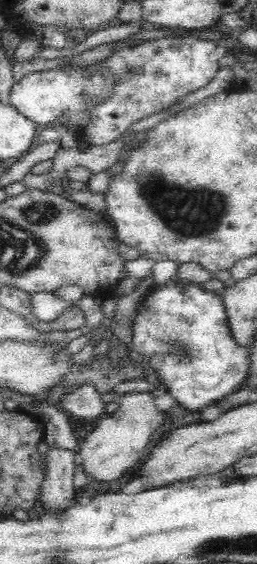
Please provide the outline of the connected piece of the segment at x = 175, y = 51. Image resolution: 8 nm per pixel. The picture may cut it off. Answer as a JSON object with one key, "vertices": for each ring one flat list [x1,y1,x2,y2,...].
{"vertices":[[194,36,160,38,137,47,119,49,108,58,111,72,120,72,122,64,133,64,142,68,143,73,122,81,116,87,115,95,100,103,99,107,96,105,92,124,78,138,90,145,104,146,114,142,132,122,170,108,177,98,206,86,220,70,220,60,227,55,226,51,214,41,200,40]]}

